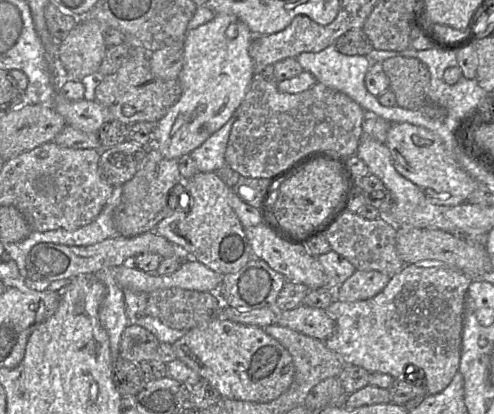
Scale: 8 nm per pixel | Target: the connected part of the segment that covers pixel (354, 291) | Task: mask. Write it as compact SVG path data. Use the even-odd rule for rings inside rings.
M357 270L335 289L336 299L360 301L374 297L388 284L392 276L375 270Z

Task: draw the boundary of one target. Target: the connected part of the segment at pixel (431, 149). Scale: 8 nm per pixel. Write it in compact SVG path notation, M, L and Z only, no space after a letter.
M408 122L392 123L385 144L390 150L395 169L417 185L434 204L462 204L478 187L478 182L457 162L440 136L427 128Z

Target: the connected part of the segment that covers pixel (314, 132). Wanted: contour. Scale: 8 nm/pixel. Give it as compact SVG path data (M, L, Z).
M261 75L253 77L236 111L237 118L231 127L225 150L225 162L242 177L268 179L287 171L310 155L328 155L340 160L355 155L366 117L366 111L351 97L324 84L316 82L306 91L289 94L280 92L277 83L267 82Z

